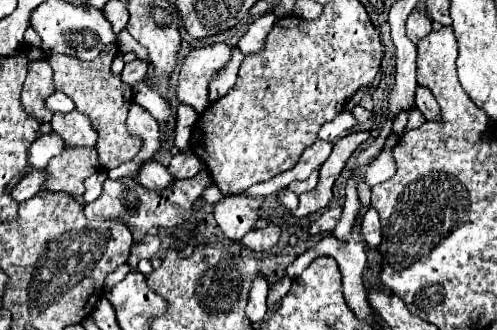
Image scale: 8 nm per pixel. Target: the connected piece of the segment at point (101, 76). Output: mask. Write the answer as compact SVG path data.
M112 43L112 45L106 45L104 51L92 61L92 63L80 63L78 59L68 59L66 55L50 55L48 57L48 63L54 71L54 85L56 85L56 91L62 91L64 95L68 95L74 103L76 103L76 109L80 113L84 113L90 121L92 121L92 127L96 127L98 131L98 143L96 143L96 151L98 151L98 159L100 159L100 165L104 169L114 169L126 161L132 161L136 155L138 155L138 137L130 135L128 129L126 129L126 115L128 115L128 109L130 109L130 97L132 97L132 87L130 85L124 85L120 81L118 75L112 75L110 73L110 63L112 59L118 55L118 45Z

